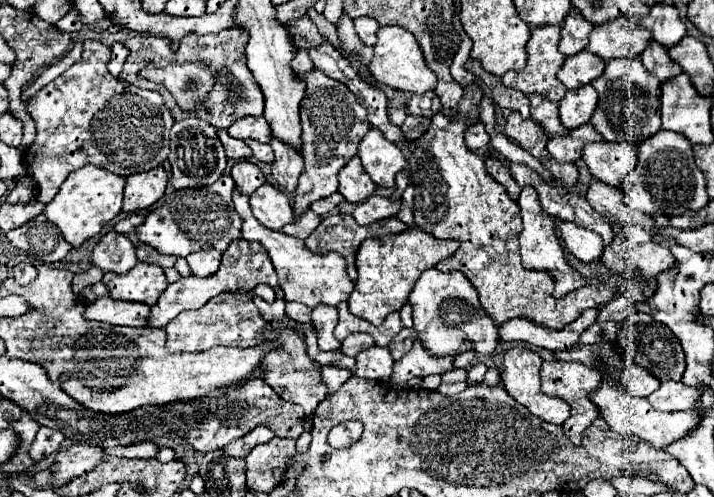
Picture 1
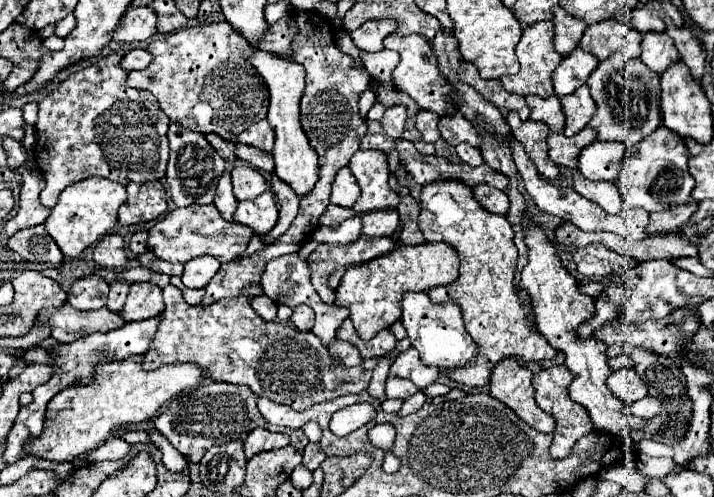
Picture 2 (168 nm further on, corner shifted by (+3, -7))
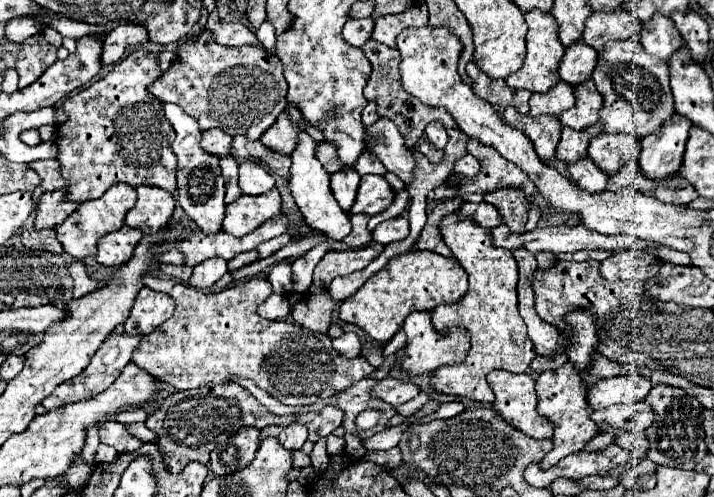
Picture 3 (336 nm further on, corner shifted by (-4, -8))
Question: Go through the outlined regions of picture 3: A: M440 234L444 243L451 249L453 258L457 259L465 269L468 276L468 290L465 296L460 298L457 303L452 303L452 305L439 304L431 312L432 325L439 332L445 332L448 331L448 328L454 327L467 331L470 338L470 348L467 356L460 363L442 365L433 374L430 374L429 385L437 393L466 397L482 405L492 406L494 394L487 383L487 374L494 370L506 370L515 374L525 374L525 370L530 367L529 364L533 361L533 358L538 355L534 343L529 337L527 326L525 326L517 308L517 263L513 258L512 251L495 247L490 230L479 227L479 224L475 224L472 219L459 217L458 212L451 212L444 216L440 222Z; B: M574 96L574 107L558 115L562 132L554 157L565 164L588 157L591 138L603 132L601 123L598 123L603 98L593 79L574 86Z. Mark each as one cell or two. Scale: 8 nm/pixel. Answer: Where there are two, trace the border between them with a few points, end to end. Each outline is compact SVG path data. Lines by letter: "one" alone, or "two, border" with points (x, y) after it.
A: one
B: two, border (597, 122), (581, 130), (566, 125), (562, 126)

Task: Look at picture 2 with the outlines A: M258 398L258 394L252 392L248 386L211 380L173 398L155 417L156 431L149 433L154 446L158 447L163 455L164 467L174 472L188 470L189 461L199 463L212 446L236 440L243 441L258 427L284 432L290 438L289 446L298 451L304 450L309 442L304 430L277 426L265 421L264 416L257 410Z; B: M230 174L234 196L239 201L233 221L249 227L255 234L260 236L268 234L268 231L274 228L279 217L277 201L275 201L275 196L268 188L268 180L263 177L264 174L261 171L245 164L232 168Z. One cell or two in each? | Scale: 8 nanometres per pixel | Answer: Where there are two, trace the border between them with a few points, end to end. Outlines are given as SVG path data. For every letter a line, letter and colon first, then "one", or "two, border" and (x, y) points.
A: two, border (156, 431), (161, 433), (189, 460)
B: two, border (267, 187), (255, 197), (239, 201)

